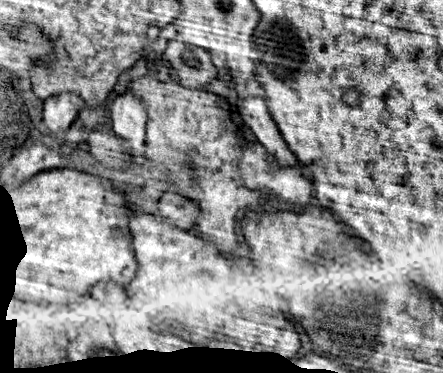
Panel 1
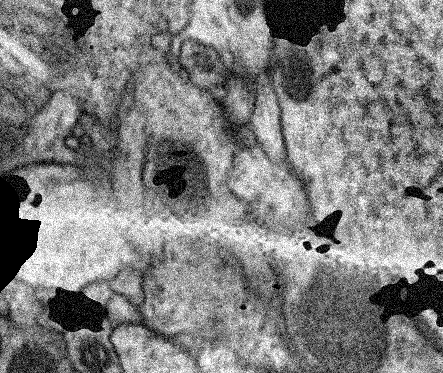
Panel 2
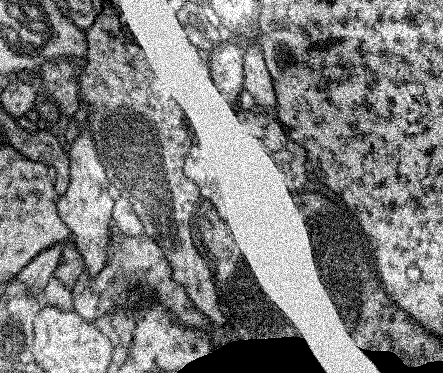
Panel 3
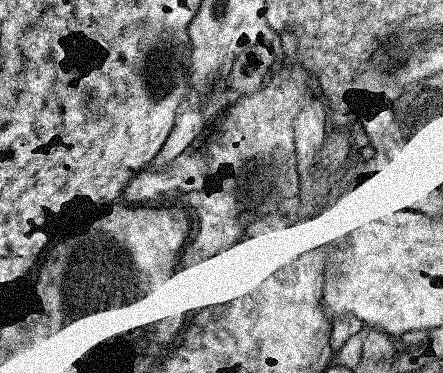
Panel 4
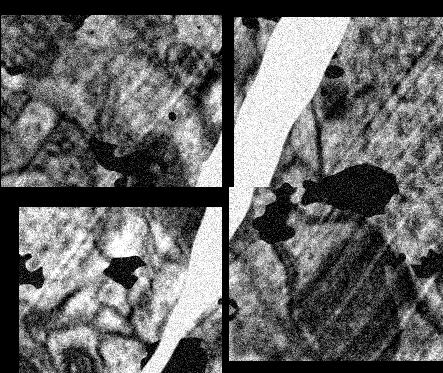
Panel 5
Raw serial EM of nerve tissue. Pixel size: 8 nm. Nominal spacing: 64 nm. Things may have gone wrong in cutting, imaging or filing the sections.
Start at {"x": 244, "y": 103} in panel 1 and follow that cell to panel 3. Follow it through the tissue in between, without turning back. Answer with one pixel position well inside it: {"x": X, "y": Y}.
{"x": 259, "y": 85}

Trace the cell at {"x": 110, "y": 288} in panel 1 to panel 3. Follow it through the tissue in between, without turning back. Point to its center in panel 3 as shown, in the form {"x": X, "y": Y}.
{"x": 70, "y": 268}

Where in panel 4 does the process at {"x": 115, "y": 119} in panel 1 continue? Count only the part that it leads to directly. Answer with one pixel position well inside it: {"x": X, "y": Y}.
{"x": 308, "y": 128}

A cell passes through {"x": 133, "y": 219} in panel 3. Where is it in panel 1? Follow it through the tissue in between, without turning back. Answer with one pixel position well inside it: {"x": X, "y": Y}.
{"x": 177, "y": 210}

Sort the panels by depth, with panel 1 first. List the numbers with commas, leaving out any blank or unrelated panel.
1, 4, 2, 5, 3

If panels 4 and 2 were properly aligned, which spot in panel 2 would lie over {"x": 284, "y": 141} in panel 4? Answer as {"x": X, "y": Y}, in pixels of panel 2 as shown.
{"x": 161, "y": 134}

